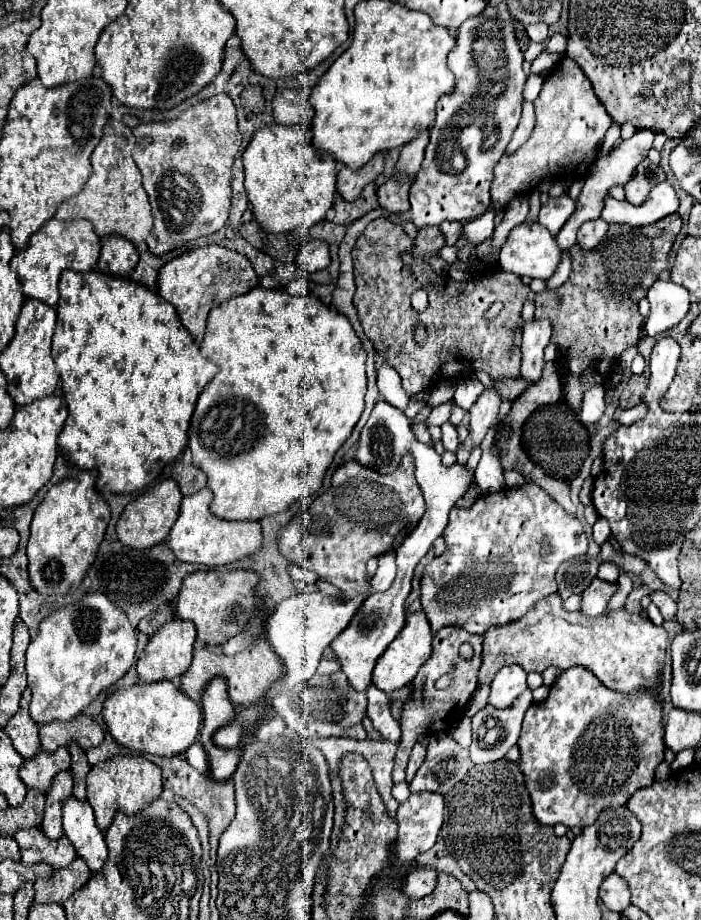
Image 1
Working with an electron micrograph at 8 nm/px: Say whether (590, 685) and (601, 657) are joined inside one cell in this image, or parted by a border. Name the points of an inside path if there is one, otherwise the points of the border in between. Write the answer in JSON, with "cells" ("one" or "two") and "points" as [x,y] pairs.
{"cells":"two","points":[[562,671],[583,666],[591,671],[591,673],[594,673],[605,687],[622,693],[656,688],[658,676],[662,672]]}

